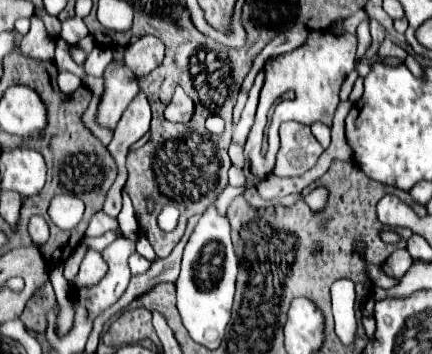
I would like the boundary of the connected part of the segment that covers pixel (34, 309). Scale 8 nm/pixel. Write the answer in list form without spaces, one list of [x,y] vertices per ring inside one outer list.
[[[47,283],[39,289],[37,295],[27,303],[25,311],[21,313],[21,321],[31,333],[45,333],[45,313],[55,305],[55,293],[53,287]]]

